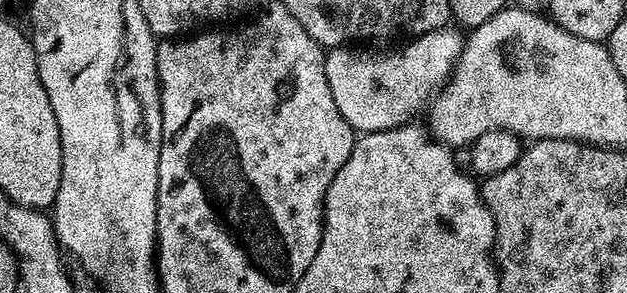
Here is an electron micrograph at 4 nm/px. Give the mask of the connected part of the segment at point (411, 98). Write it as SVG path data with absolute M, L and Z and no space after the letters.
M457 28L432 30L426 34L416 35L412 40L405 40L402 46L389 44L386 50L372 50L369 44L350 44L334 46L326 53L325 71L327 84L331 84L331 97L335 99L343 120L353 126L354 131L370 134L380 130L390 130L396 126L406 125L417 113L428 107L432 97L449 81L453 66L465 47L465 38Z

